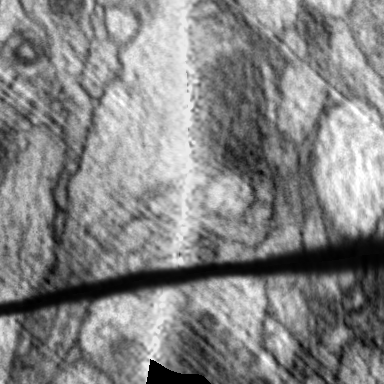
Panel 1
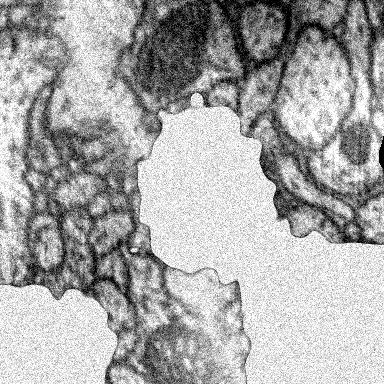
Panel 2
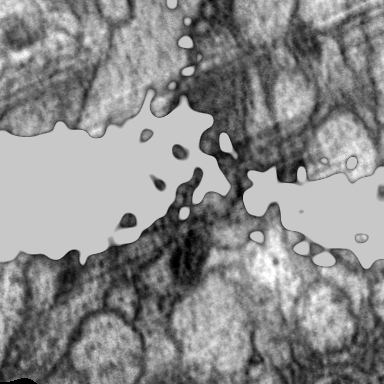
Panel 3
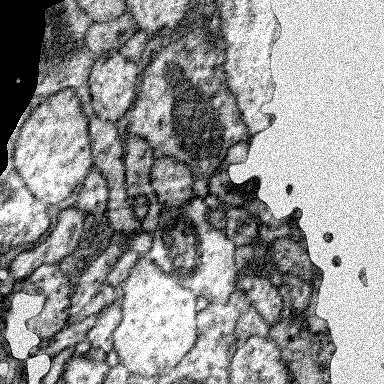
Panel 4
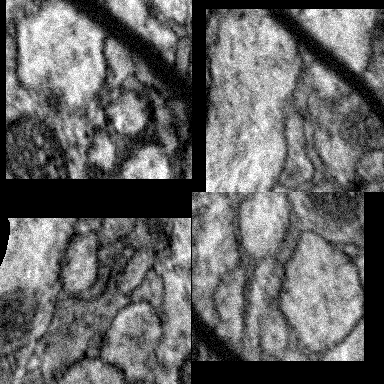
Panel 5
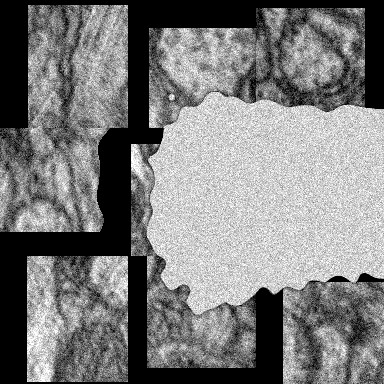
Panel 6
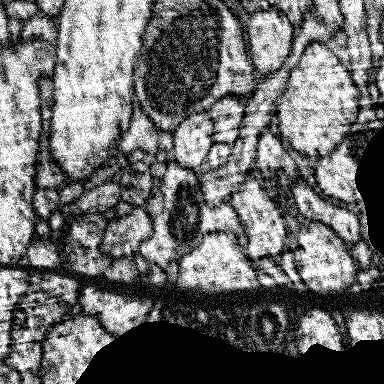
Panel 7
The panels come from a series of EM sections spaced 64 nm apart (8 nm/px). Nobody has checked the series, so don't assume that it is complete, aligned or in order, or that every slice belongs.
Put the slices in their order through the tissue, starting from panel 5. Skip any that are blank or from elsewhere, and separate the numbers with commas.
5, 4, 2, 7, 3, 1, 6

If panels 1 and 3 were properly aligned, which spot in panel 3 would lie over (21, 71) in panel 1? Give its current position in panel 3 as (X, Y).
(14, 55)

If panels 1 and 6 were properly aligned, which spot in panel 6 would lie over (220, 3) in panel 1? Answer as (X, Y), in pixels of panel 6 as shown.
(75, 280)

